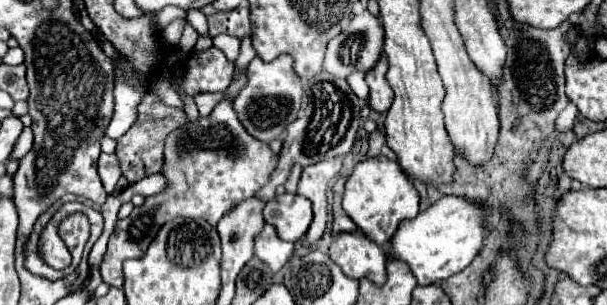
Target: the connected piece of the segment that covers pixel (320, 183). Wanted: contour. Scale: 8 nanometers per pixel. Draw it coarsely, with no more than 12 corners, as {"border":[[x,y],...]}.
{"border":[[326,159],[302,171],[298,193],[314,207],[308,245],[326,229],[326,189],[342,159]]}

